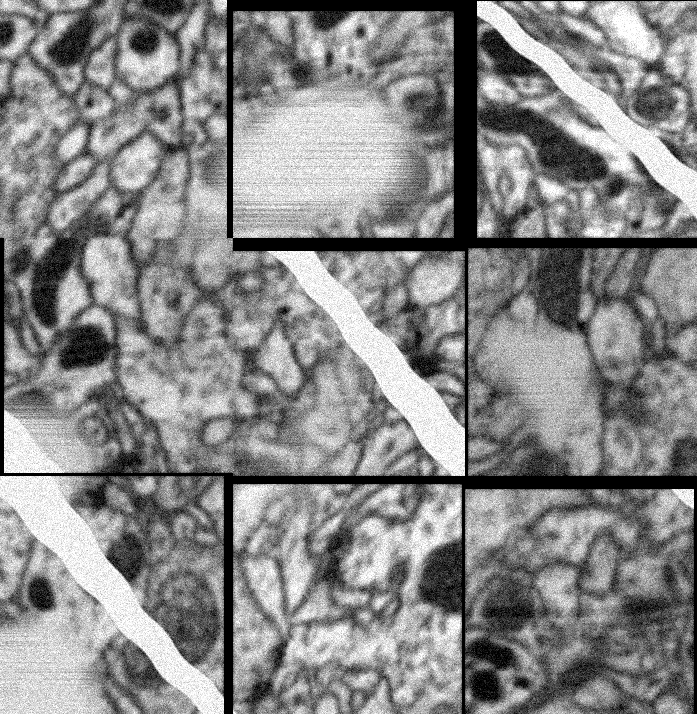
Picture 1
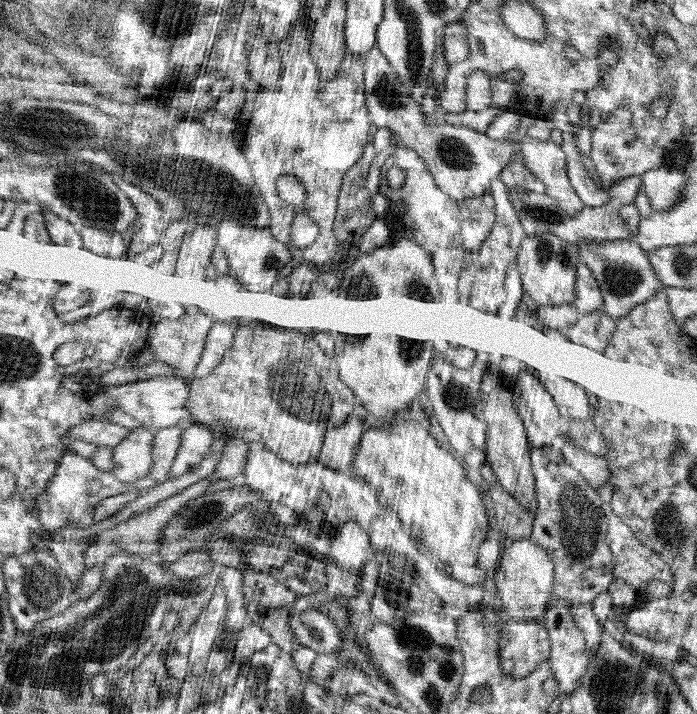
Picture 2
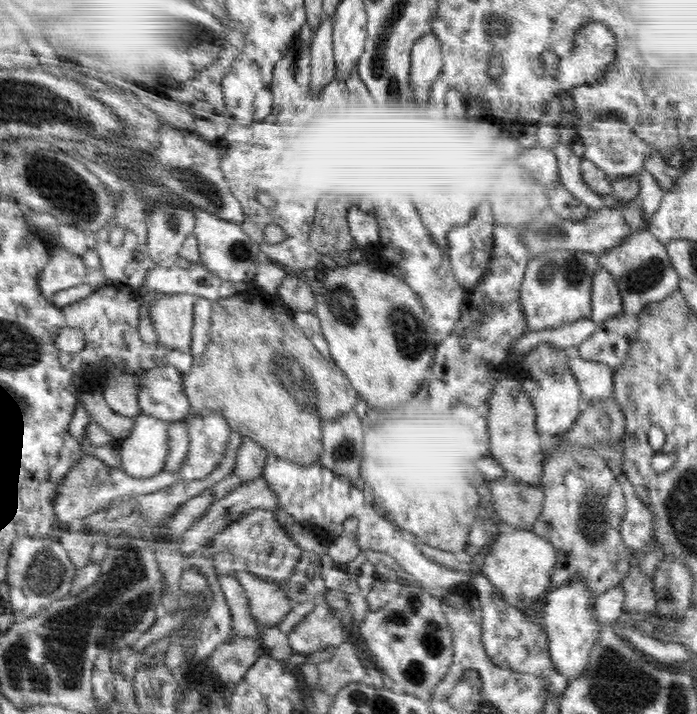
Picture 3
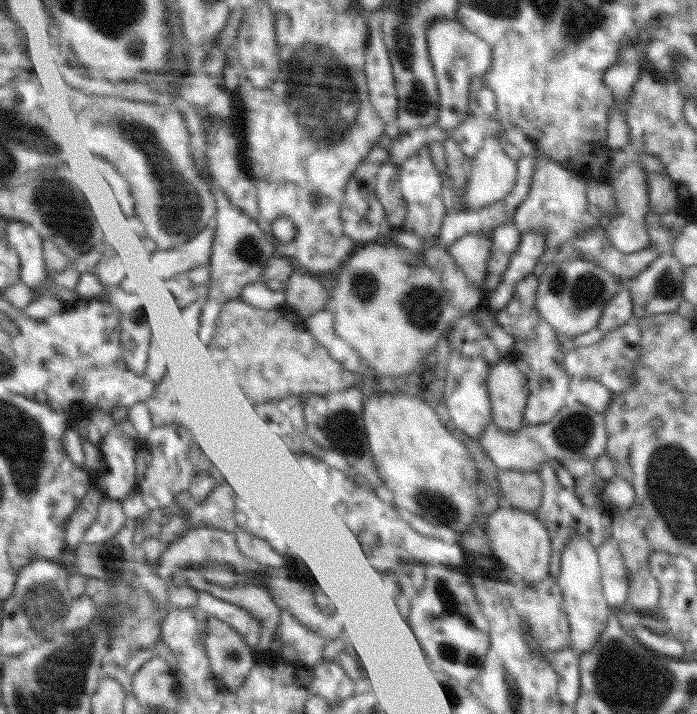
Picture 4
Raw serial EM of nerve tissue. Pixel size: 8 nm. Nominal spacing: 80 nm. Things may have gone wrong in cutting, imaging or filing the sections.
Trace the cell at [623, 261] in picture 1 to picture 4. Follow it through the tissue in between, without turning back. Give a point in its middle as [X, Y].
[524, 490]

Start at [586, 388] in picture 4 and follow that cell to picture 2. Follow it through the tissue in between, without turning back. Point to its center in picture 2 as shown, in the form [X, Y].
[575, 250]

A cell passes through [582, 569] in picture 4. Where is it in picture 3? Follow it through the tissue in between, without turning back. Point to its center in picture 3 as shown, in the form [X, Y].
[572, 632]

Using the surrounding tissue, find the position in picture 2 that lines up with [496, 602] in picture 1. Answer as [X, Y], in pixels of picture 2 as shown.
[408, 584]

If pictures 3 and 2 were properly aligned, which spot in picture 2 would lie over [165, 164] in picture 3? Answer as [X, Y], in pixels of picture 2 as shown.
[192, 166]

